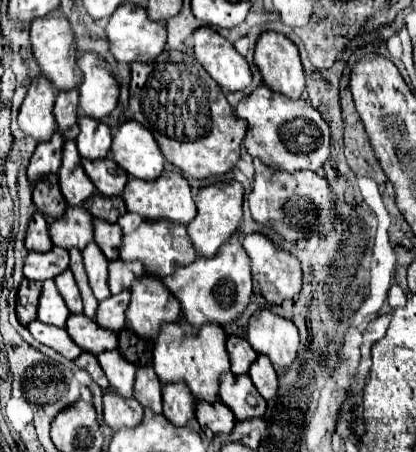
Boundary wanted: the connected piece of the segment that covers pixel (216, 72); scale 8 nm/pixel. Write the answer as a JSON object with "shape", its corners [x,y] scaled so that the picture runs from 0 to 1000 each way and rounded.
{"shape":[[[478,60],[469,73],[469,131],[541,197],[579,201],[603,184],[603,153],[584,122],[507,60]]]}

